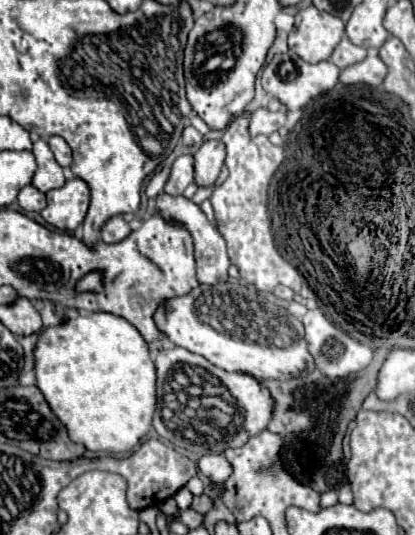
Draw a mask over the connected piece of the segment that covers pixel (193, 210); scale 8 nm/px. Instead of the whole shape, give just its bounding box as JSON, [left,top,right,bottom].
[157,193,229,285]

